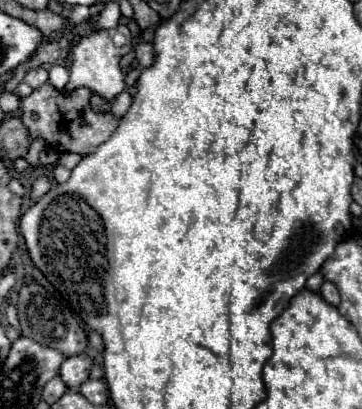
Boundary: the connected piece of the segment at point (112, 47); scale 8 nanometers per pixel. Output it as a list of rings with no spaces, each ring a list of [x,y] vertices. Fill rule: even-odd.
[[[117,25],[113,29],[99,29],[99,31],[91,31],[89,35],[83,35],[81,41],[73,47],[73,65],[71,65],[67,91],[73,91],[77,87],[89,87],[93,93],[99,93],[105,99],[115,99],[125,89],[123,71],[119,63],[121,63],[121,57],[129,51],[131,51],[131,33],[125,25]],[[117,33],[121,33],[127,39],[125,45],[121,47],[117,47],[113,41]]]

